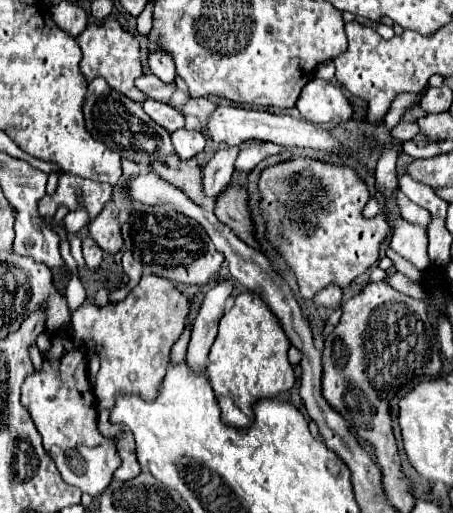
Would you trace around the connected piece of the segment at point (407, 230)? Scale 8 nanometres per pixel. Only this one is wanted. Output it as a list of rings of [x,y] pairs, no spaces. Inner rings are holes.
[[[395,220],[391,236],[391,248],[405,260],[413,262],[415,268],[427,270],[429,256],[427,256],[427,230],[417,224],[409,224],[407,220]]]

